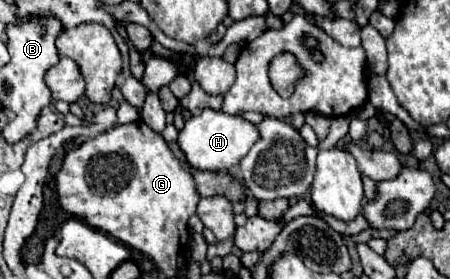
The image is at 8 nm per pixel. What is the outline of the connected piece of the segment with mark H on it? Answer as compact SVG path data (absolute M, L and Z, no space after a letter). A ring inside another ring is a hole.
M205 109L201 115L191 117L185 123L185 129L179 133L177 143L181 145L183 153L187 155L187 161L195 169L201 169L201 171L205 171L205 169L209 169L209 171L229 171L231 167L235 167L247 155L247 151L253 147L253 143L257 139L259 139L259 131L247 119L227 115L223 111Z

